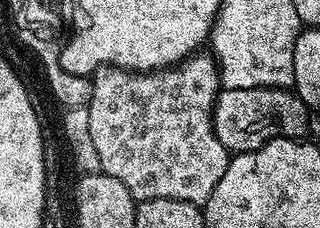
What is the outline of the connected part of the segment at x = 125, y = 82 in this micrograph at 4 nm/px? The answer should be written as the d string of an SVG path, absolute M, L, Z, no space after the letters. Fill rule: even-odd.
M197 51L176 65L170 65L166 69L154 69L151 73L137 73L130 69L120 69L116 65L102 65L95 73L91 74L90 80L92 94L86 108L90 115L90 136L94 138L94 147L98 151L102 172L118 179L118 183L126 186L126 191L130 191L130 195L135 197L137 202L146 199L182 199L186 203L194 203L203 207L210 199L214 187L218 187L218 179L222 179L222 175L226 175L226 167L230 160L228 148L222 143L222 139L218 139L212 126L212 109L216 105L216 97L222 88L220 68L213 54L208 51Z

